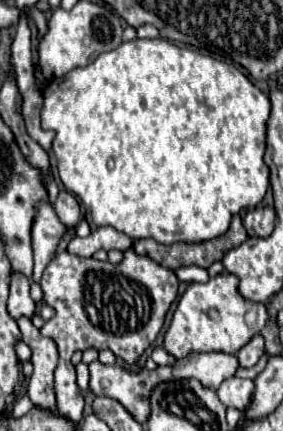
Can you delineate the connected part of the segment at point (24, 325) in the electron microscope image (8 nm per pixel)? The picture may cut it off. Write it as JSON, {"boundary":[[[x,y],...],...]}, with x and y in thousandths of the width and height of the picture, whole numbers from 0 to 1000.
{"boundary":[[[71,735],[64,759],[78,768],[78,791],[113,810],[120,865],[99,889],[99,921],[120,935],[120,944],[191,958],[191,856],[205,842],[205,805],[184,787],[148,782],[148,773],[113,754],[113,740]]]}

